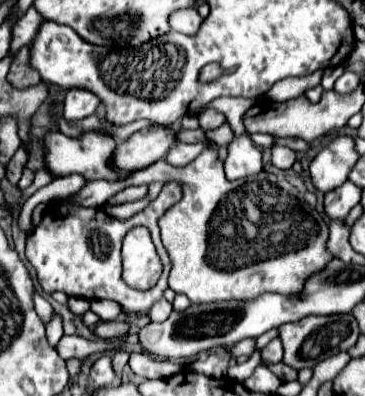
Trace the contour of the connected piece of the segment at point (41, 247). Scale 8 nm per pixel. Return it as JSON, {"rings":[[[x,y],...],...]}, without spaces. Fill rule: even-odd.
{"rings":[[[169,182],[169,192],[161,192],[159,198],[135,214],[133,218],[119,220],[103,212],[101,208],[79,208],[65,204],[63,200],[55,200],[49,204],[49,208],[43,214],[41,224],[35,228],[35,232],[27,238],[25,256],[31,262],[31,266],[37,270],[37,280],[45,292],[61,290],[67,296],[77,298],[107,298],[121,306],[123,314],[127,316],[147,316],[149,308],[163,298],[163,292],[167,290],[167,276],[171,270],[171,260],[159,240],[159,226],[157,220],[165,210],[169,210],[173,204],[181,200],[181,184]],[[133,226],[147,226],[153,242],[157,246],[157,254],[163,262],[163,276],[159,280],[159,286],[151,288],[149,292],[131,290],[121,280],[121,242],[125,234]]]}

